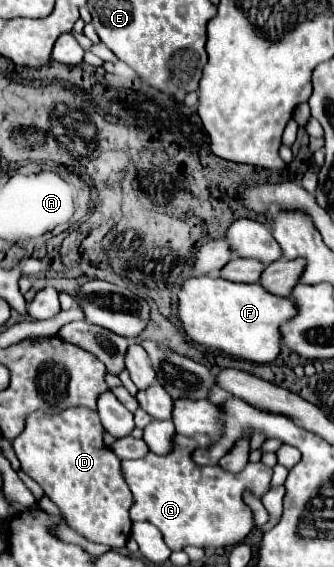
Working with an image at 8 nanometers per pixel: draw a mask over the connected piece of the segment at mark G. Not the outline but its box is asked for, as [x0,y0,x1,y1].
[121,435,273,551]

